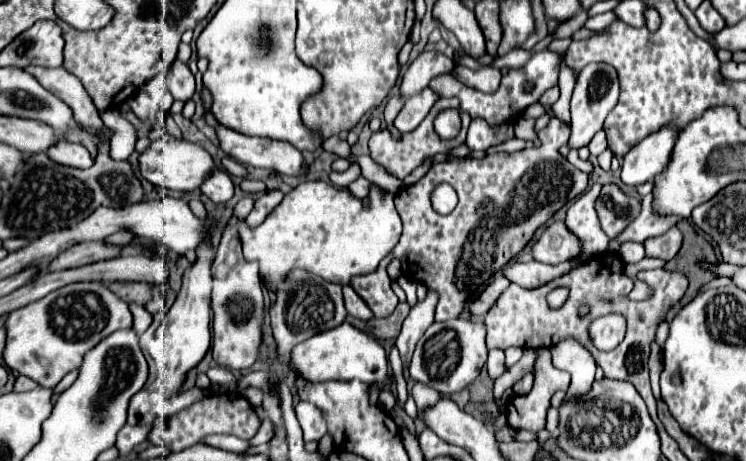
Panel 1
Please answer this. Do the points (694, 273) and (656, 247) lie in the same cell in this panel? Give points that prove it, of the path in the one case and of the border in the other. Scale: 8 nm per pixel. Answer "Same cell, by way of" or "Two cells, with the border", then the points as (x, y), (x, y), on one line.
Two cells, with the border (666, 263), (670, 262), (679, 253), (684, 240), (684, 236), (679, 228), (677, 228), (677, 225)

